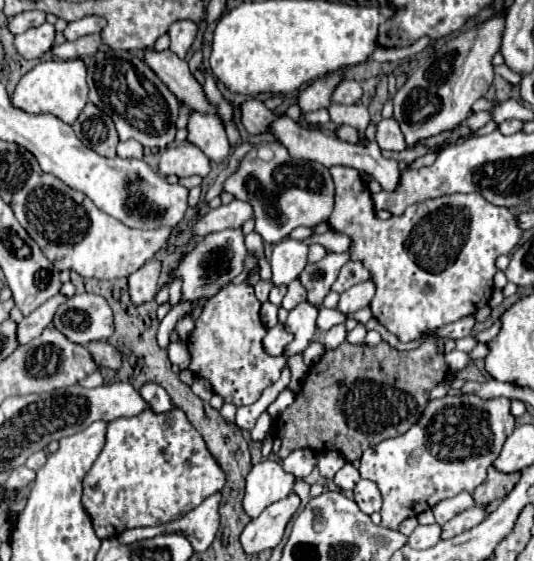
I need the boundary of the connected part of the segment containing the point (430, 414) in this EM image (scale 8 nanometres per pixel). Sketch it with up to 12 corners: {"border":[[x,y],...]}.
{"border":[[447,395],[369,447],[361,479],[397,529],[473,493],[513,433],[511,399]]}

